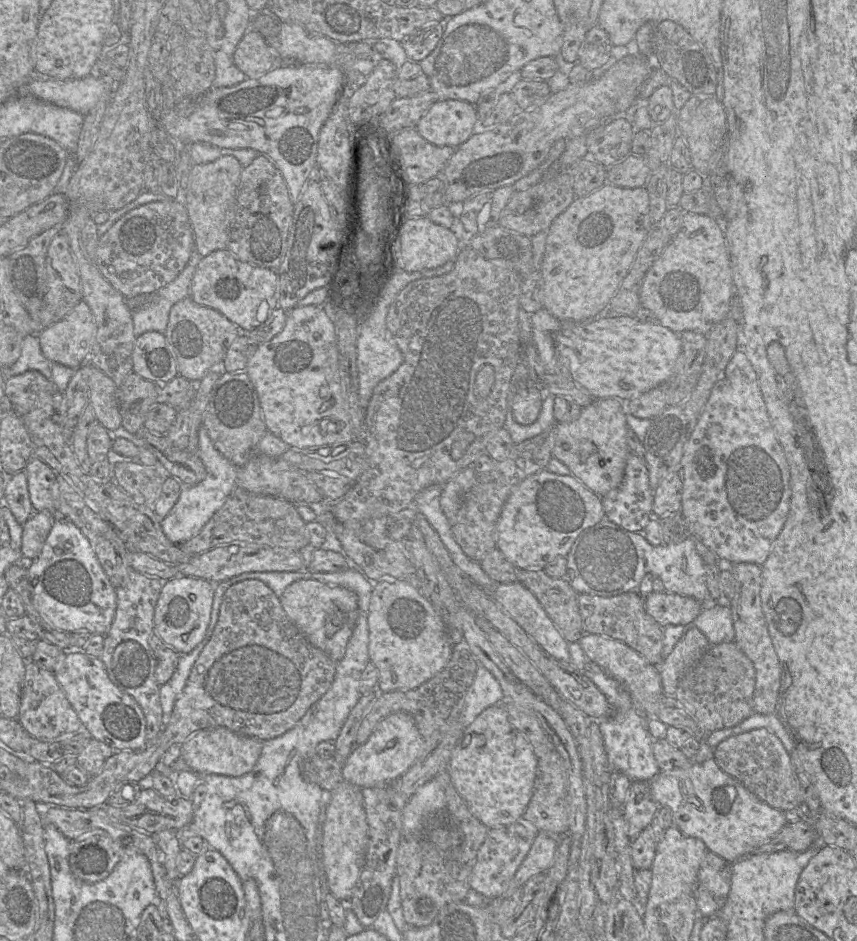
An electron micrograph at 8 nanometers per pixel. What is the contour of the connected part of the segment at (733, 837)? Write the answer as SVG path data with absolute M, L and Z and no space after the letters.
M714 758L689 768L660 772L650 782L653 799L670 808L673 823L684 835L702 840L707 850L733 863L777 834L786 824L784 812L761 801L723 772Z

